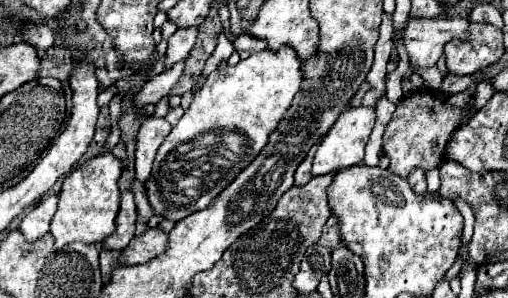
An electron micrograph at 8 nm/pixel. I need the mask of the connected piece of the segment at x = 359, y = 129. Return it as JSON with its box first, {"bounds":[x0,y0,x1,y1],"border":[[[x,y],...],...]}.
{"bounds":[313,107,375,175],"border":[[[353,107],[341,113],[341,117],[335,121],[335,125],[329,129],[329,133],[323,137],[315,159],[313,159],[313,175],[325,175],[325,173],[333,173],[339,167],[351,167],[351,165],[359,165],[363,161],[363,153],[365,153],[365,145],[367,139],[371,135],[375,123],[375,107]]]}

